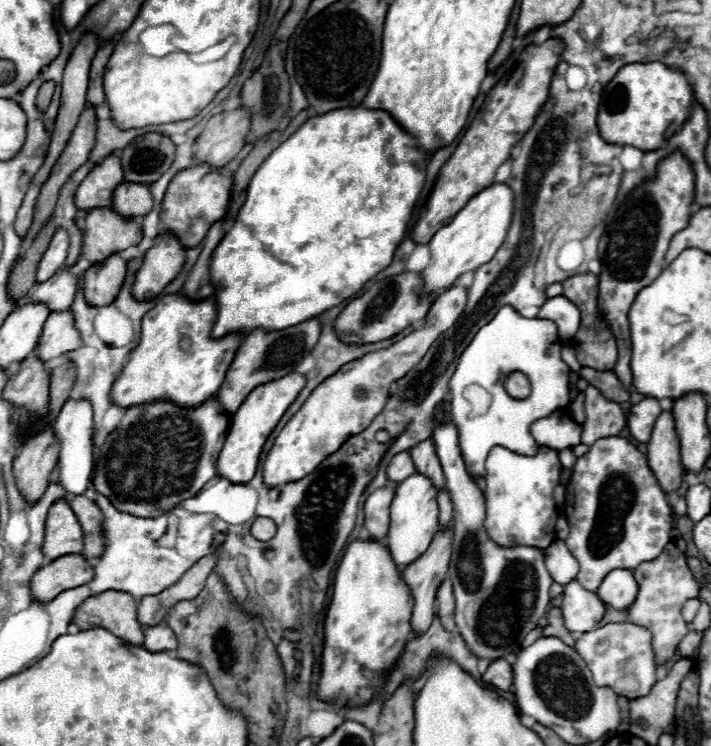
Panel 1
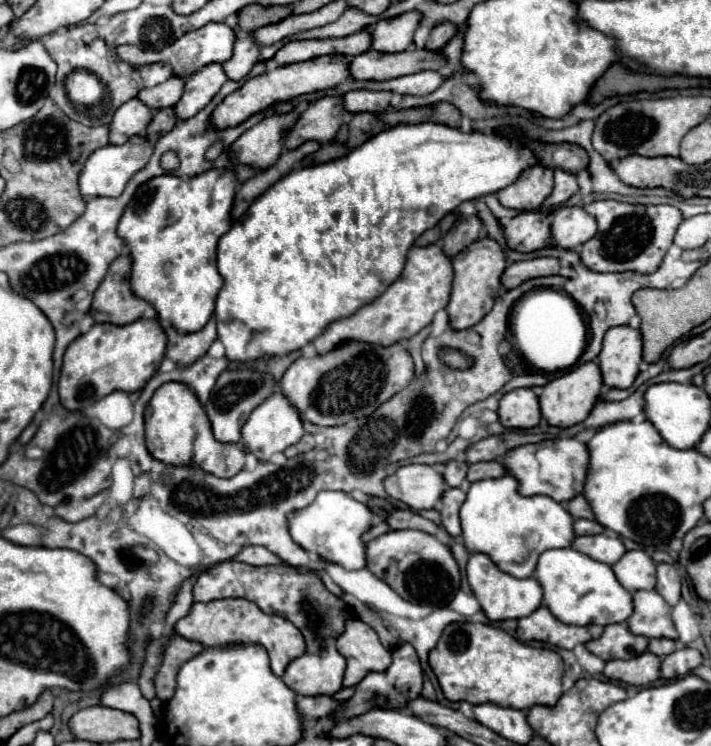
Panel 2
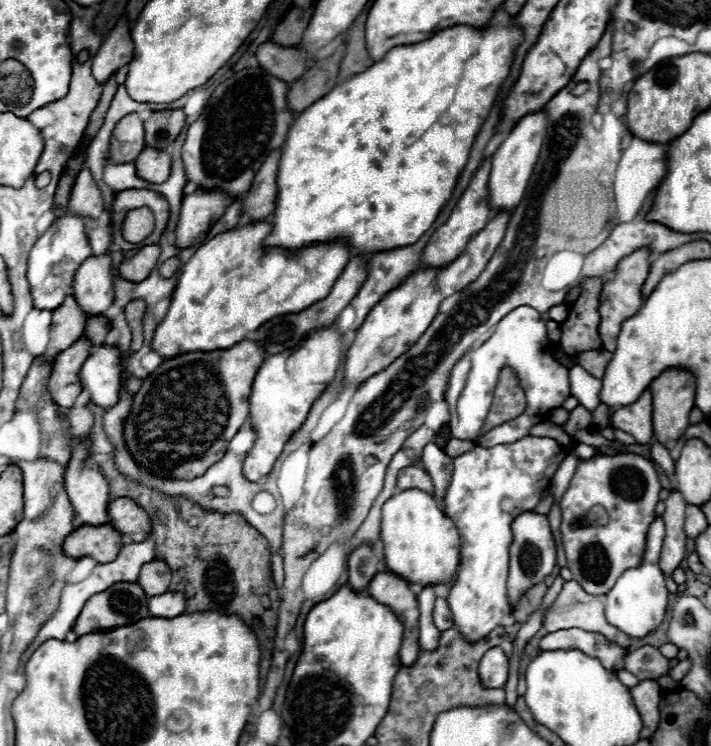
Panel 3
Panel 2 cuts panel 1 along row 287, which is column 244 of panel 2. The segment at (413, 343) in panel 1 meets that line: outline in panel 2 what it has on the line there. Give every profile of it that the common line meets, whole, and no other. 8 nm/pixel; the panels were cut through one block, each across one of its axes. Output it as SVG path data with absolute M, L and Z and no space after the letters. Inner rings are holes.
M168 382L154 392L144 416L144 430L148 452L164 464L170 466L194 464L218 478L232 478L244 466L246 450L240 444L222 444L214 440L206 412L186 384Z

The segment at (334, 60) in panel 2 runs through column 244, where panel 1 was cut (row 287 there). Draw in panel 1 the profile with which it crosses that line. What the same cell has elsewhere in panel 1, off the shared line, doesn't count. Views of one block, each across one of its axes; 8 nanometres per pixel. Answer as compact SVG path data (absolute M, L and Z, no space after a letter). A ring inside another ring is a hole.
M118 254L108 256L106 260L90 266L84 272L84 298L90 306L102 308L114 302L122 282L126 276L126 260L122 260Z

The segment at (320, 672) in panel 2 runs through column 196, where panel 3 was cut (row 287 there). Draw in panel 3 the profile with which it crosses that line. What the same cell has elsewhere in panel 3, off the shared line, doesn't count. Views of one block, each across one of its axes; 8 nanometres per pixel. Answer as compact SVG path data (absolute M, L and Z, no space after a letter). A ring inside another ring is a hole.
M586 278L582 280L580 296L570 306L570 314L566 322L560 324L562 338L560 346L566 354L576 356L584 350L600 350L600 314L598 314L598 298L602 290L602 278Z

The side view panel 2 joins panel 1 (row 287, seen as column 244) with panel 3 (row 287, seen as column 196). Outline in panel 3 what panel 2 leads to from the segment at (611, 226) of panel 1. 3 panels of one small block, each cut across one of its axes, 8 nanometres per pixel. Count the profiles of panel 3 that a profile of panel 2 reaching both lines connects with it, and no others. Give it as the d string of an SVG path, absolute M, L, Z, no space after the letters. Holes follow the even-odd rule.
M640 248L640 250L632 252L630 256L622 258L616 266L614 278L604 282L604 288L600 294L600 308L598 308L598 312L600 312L598 332L600 332L600 340L602 340L604 350L608 350L608 352L616 350L616 338L620 334L622 322L640 310L640 306L642 306L642 284L648 276L648 270L650 270L650 250Z

